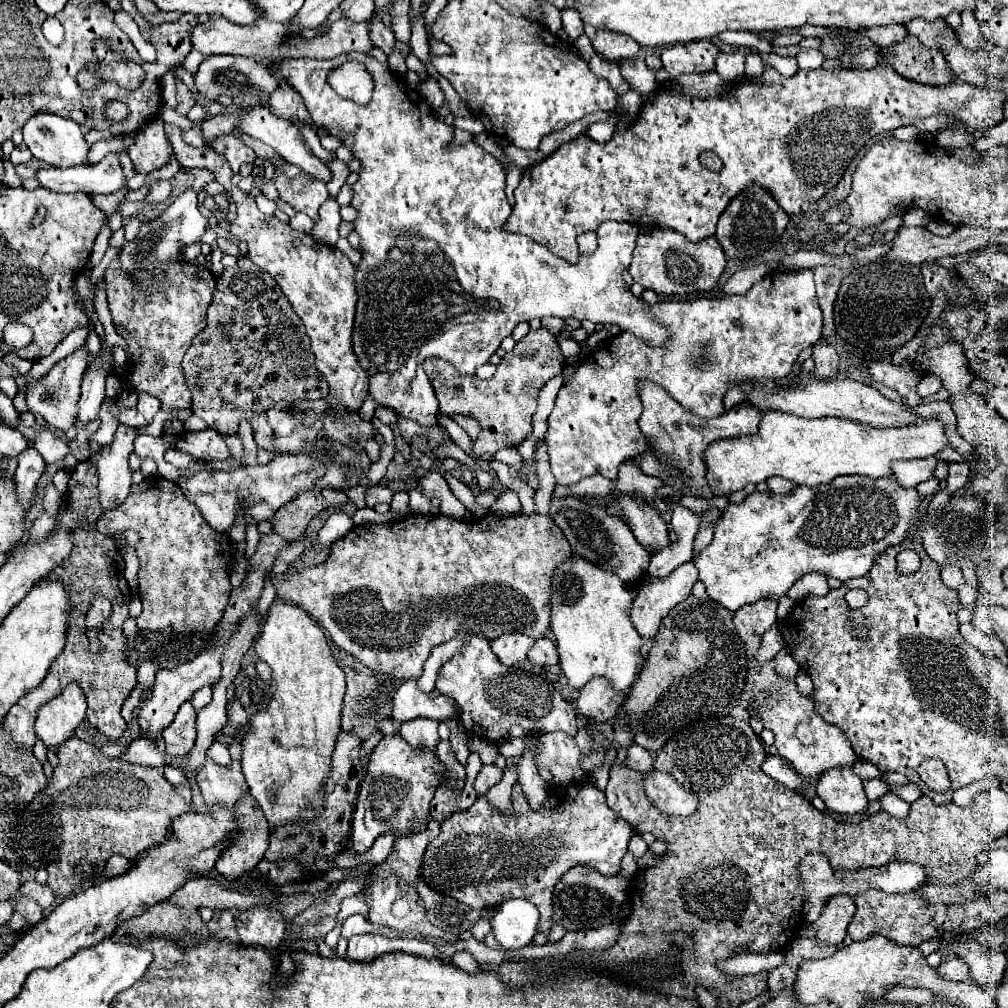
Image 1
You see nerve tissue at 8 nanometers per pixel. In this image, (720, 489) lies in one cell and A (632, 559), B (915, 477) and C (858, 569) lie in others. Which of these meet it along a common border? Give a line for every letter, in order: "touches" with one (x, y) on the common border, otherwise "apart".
A: apart
B: touches (907, 459)
C: touches (842, 475)

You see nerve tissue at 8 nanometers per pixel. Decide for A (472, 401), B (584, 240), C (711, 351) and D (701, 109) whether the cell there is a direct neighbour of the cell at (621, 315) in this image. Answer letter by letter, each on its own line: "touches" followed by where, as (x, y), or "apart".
A: touches (450, 364)
B: touches (595, 248)
C: touches (653, 317)
D: touches (536, 241)

